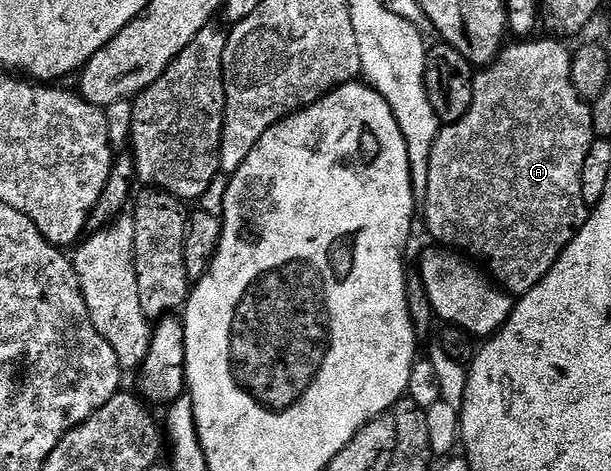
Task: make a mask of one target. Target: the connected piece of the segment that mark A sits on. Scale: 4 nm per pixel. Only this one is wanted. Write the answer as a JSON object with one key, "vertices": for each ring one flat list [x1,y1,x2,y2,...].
{"vertices":[[555,37,547,39,532,38,530,41,515,41,515,44,504,46,499,56,488,63,474,76,472,85,472,104,463,119,448,123,435,138,435,144,429,157,429,173,427,187,421,193,421,219,427,222,427,231,436,239,436,244,447,249,454,249,464,256,470,257,503,291,512,296,521,297,529,293,553,269,553,265,561,257,561,253,569,245,589,214,589,205,581,197,581,169,585,169,585,157,589,157,591,144,595,142,593,117,590,102,584,101,573,89,571,80,570,50,562,47]]}

